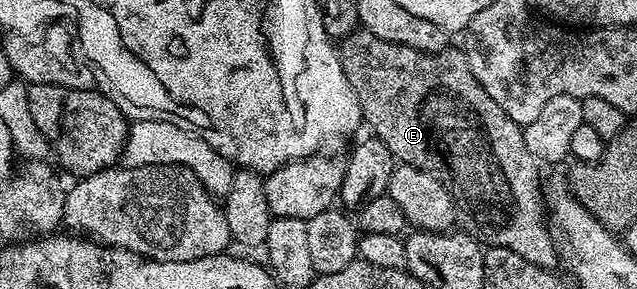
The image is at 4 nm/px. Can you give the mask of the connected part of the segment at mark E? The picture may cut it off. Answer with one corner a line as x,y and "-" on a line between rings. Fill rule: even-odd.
356,30
340,41
339,55
343,70
359,98
361,114
367,128
369,124
368,131
372,135
378,136
383,142
383,146
387,146
387,150
391,150
394,161
407,166
415,166
419,170
427,170
427,174
439,178
443,182
443,186
447,186
453,204
457,207
460,227
464,231
480,240
482,245
490,248
506,248
519,254
519,258
527,258
527,262
540,268
553,270
558,267
556,264
559,264
559,248
555,243
554,233
547,223
547,205
543,199
543,183
541,184
541,176
537,173
539,164
534,160
531,150
527,150
522,125
515,123
503,110
503,106
499,106
499,102
495,102
495,98
491,98
491,94
487,94
487,90
483,90
483,86
479,86
479,78
475,78
475,74
471,74
465,53
460,47
450,46
443,52
420,52
411,50
407,46
399,46
395,42
383,42
383,38
375,38
375,34
370,32

